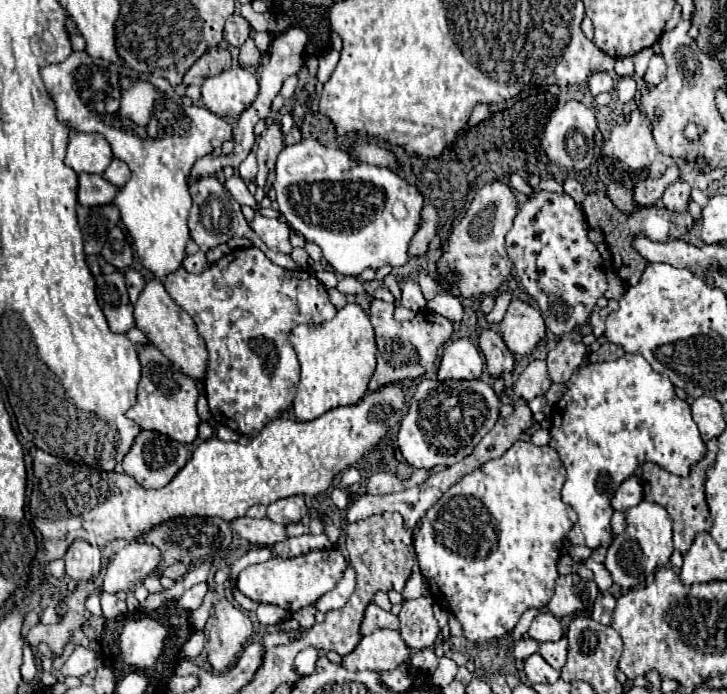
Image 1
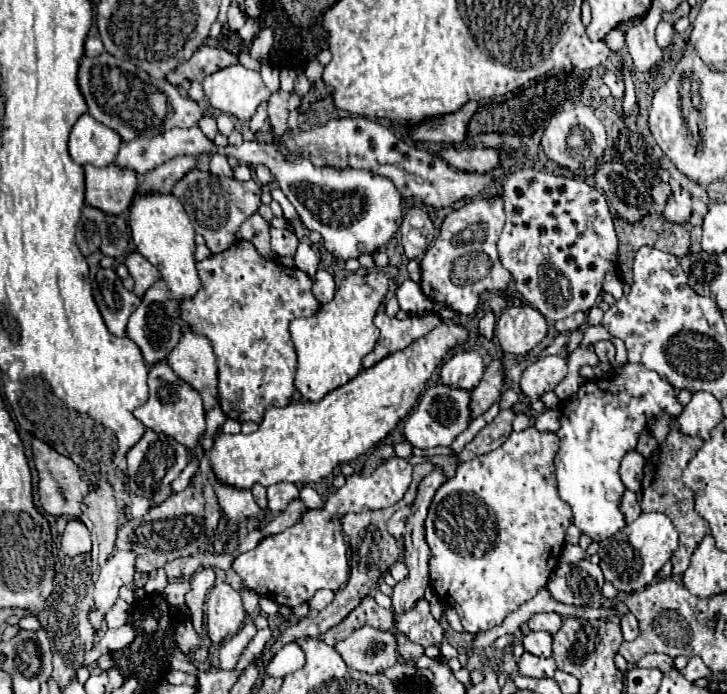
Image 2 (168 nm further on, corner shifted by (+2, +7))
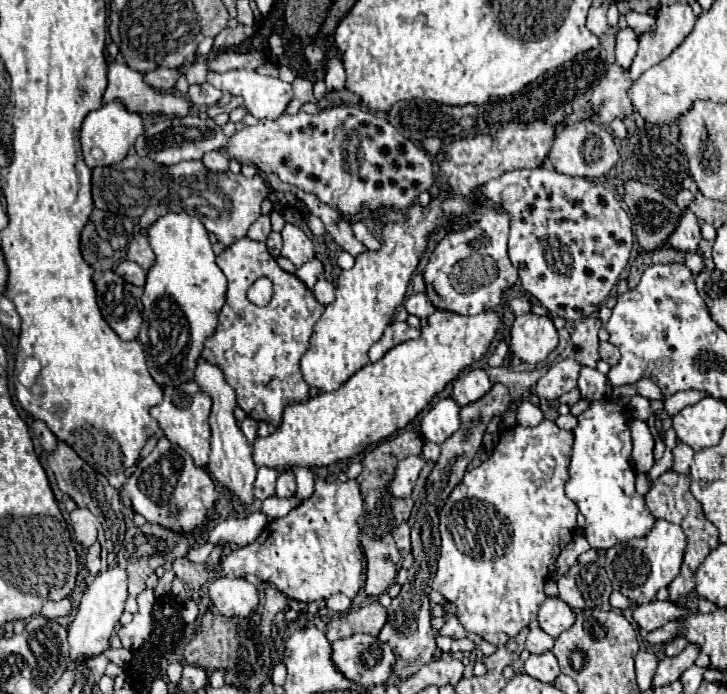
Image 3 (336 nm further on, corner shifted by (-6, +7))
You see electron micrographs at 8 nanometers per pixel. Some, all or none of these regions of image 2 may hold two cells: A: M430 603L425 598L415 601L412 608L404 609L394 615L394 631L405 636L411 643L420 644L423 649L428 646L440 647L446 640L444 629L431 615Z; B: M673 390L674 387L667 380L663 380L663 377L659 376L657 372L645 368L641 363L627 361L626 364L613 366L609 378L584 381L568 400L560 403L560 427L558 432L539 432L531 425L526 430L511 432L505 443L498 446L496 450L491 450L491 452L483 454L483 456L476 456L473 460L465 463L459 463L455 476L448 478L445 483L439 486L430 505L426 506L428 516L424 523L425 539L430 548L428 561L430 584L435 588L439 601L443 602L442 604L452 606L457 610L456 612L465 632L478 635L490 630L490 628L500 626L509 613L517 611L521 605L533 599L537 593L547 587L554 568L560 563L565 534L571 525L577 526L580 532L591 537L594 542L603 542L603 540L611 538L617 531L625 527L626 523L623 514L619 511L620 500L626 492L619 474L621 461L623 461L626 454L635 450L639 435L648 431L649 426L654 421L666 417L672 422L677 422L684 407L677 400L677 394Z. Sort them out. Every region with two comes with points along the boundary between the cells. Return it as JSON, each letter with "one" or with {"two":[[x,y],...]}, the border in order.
{"A":"one","B":{"two":[[556,432],[559,446],[553,461],[557,492],[570,507],[573,524]]}}

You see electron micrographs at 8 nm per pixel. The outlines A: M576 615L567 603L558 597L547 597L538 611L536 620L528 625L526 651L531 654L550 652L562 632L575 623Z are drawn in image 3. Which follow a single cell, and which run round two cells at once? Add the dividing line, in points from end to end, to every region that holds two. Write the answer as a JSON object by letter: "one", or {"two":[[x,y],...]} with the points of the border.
{"A":{"two":[[536,619],[538,625],[554,639]]}}

